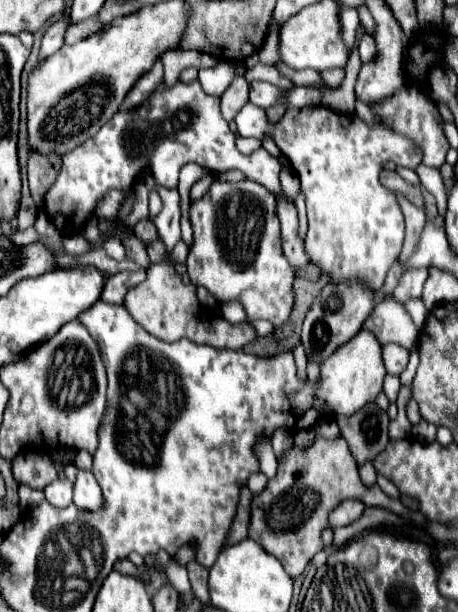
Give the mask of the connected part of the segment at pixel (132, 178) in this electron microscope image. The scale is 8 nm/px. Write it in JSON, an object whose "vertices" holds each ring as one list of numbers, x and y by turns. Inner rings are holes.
{"vertices":[[179,80,173,86,161,82,141,106,115,112,93,138,65,154,61,172,45,194,45,212,59,232,77,232,87,218,91,218,105,192,129,192,145,174,151,174,161,186,177,188,179,170,187,162,195,162,215,174,241,170,247,178,283,196,279,186,281,166,277,158,265,148,247,156,241,154,235,148,235,134,221,116,219,98,205,94,197,80,191,84]]}

